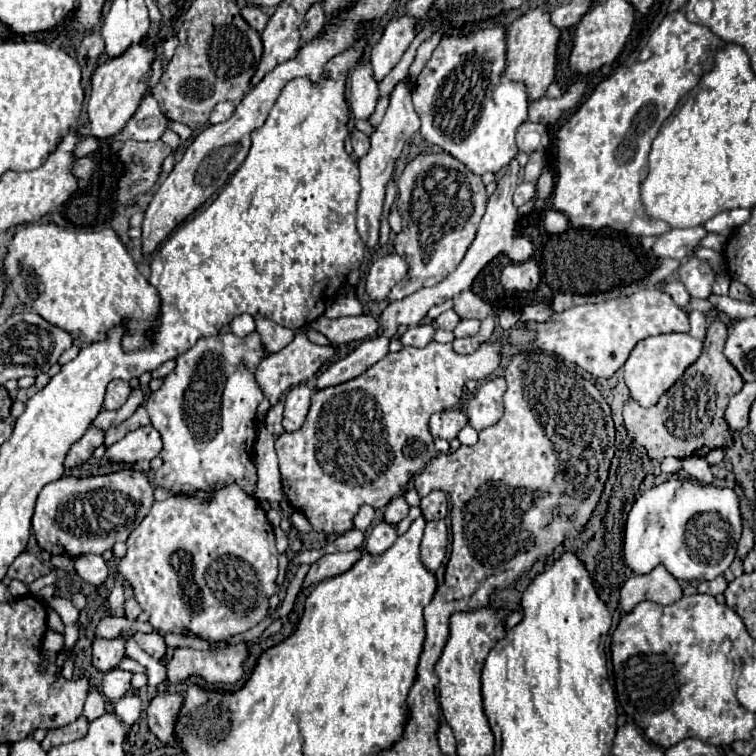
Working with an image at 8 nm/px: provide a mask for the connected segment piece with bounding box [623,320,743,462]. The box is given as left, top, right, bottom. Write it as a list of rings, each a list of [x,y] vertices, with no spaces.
[[[715,320],[703,342],[703,354],[695,364],[691,364],[685,374],[659,398],[651,408],[643,408],[635,400],[629,400],[623,408],[625,430],[629,438],[647,450],[651,460],[663,460],[667,456],[689,458],[689,456],[707,456],[713,448],[725,446],[729,440],[729,430],[723,420],[725,406],[729,398],[743,388],[741,376],[733,366],[729,366],[723,356],[723,346],[727,340],[727,326],[721,320]]]

